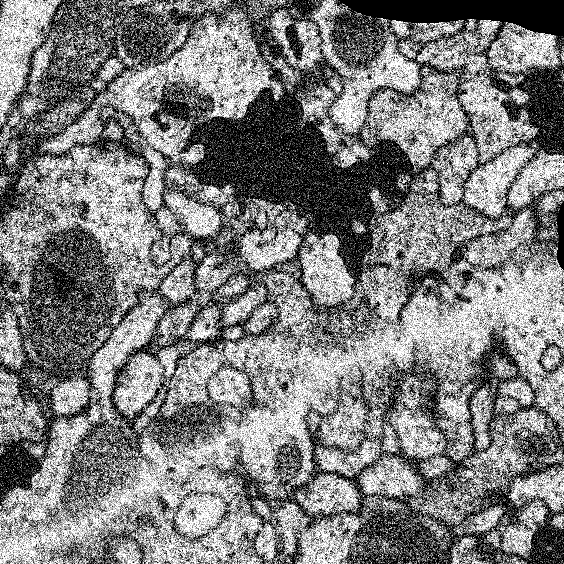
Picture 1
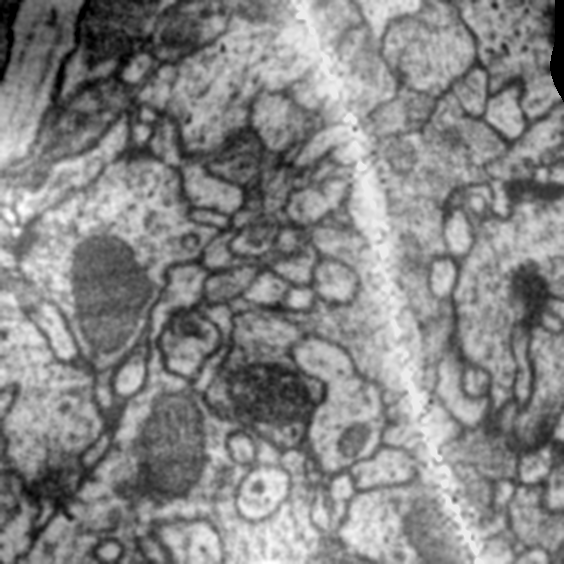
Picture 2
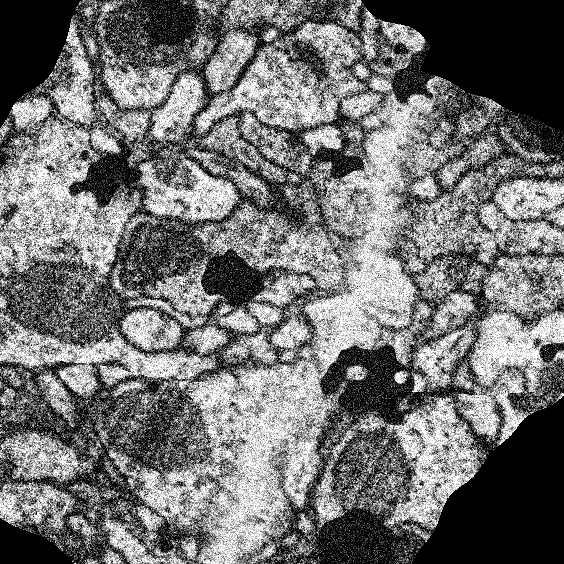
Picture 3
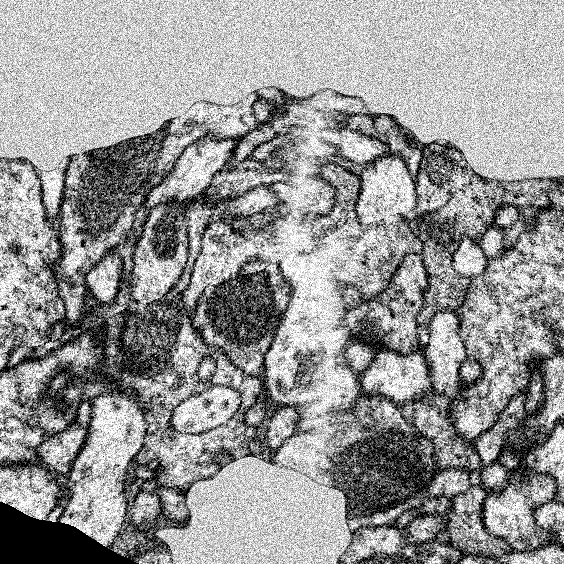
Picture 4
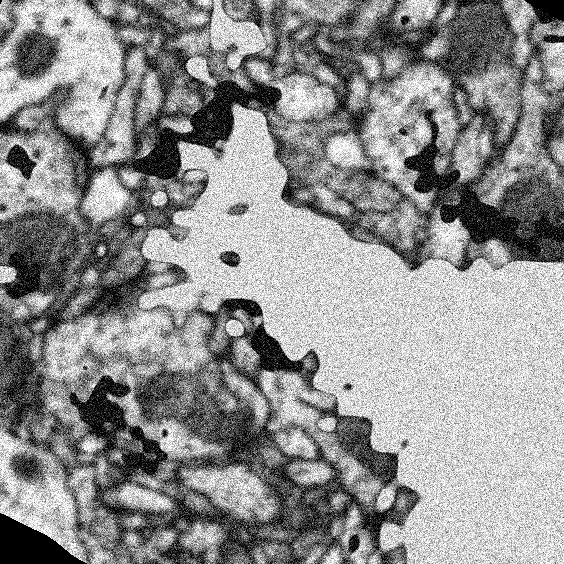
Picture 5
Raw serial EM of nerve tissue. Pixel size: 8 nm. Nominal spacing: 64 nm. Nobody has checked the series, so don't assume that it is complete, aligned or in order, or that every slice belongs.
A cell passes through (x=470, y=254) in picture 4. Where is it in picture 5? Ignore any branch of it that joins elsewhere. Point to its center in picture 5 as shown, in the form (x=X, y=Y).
(x=344, y=148)

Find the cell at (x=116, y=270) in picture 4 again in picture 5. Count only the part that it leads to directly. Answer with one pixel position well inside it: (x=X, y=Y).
(x=294, y=442)

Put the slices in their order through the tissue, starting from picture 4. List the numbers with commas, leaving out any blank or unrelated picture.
4, 2, 1, 3, 5

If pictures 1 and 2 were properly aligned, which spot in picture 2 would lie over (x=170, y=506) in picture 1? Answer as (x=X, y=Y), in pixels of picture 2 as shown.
(x=236, y=485)

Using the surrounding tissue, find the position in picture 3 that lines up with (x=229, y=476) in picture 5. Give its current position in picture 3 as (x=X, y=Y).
(x=89, y=456)

